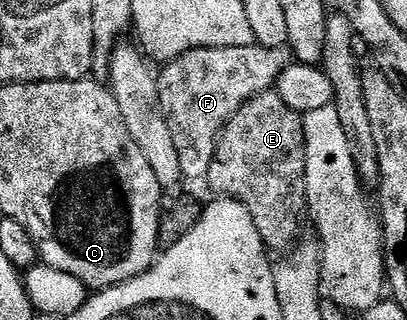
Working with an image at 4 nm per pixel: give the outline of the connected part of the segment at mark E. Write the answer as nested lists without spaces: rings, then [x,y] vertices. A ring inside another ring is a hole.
[[[276,91],[260,93],[255,99],[243,103],[239,111],[221,132],[217,144],[217,154],[209,168],[207,184],[214,189],[214,194],[231,197],[241,201],[247,211],[251,211],[251,219],[255,219],[255,227],[259,227],[259,235],[263,239],[266,250],[274,254],[285,255],[298,244],[301,233],[301,216],[307,213],[305,200],[305,122],[302,114],[291,111],[283,99],[279,99]]]

